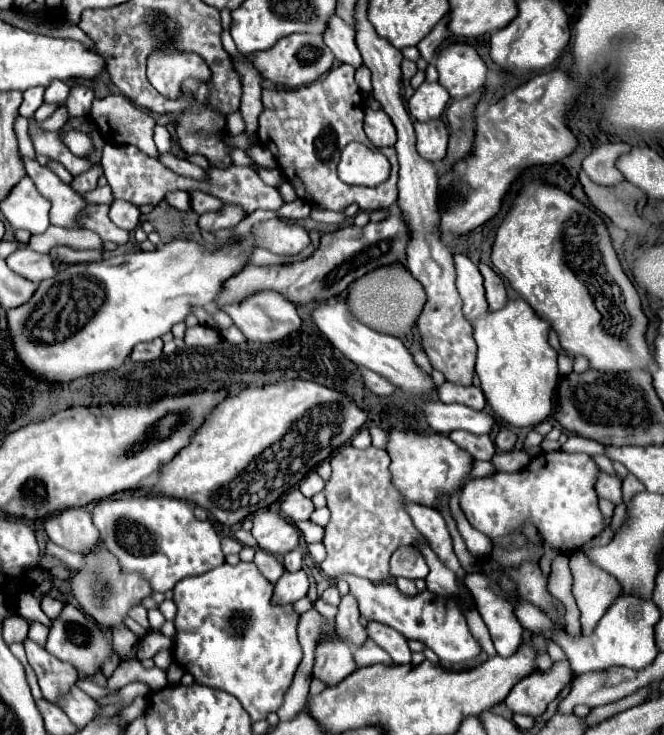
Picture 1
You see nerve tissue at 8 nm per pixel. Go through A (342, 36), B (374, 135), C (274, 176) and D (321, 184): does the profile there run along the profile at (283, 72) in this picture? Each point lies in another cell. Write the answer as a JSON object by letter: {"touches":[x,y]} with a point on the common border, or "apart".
{"A":{"touches":[328,47]},"B":"apart","C":"apart","D":{"touches":[309,83]}}

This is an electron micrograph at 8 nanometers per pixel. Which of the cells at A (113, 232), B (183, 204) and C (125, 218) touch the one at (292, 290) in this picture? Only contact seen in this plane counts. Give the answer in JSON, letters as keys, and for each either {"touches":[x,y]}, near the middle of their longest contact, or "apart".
{"A":"apart","B":"apart","C":"apart"}

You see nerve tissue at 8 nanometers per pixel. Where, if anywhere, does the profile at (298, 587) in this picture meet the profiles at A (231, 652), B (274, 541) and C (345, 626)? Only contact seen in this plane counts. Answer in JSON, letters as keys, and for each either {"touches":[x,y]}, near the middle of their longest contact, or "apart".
{"A":{"touches":[278,603]},"B":"apart","C":"apart"}

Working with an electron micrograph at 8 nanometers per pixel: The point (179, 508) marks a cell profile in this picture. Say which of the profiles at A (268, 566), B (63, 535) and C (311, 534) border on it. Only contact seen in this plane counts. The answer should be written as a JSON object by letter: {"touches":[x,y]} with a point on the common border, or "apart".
{"A":"apart","B":{"touches":[96,528]},"C":"apart"}

